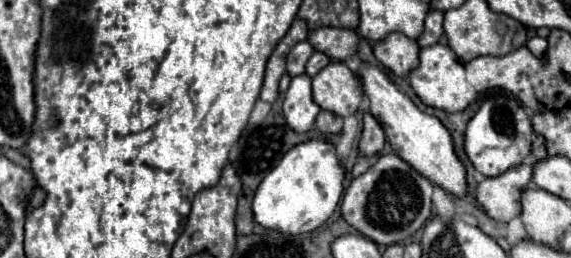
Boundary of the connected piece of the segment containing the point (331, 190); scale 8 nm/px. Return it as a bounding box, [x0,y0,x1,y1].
[253,139,345,235]

